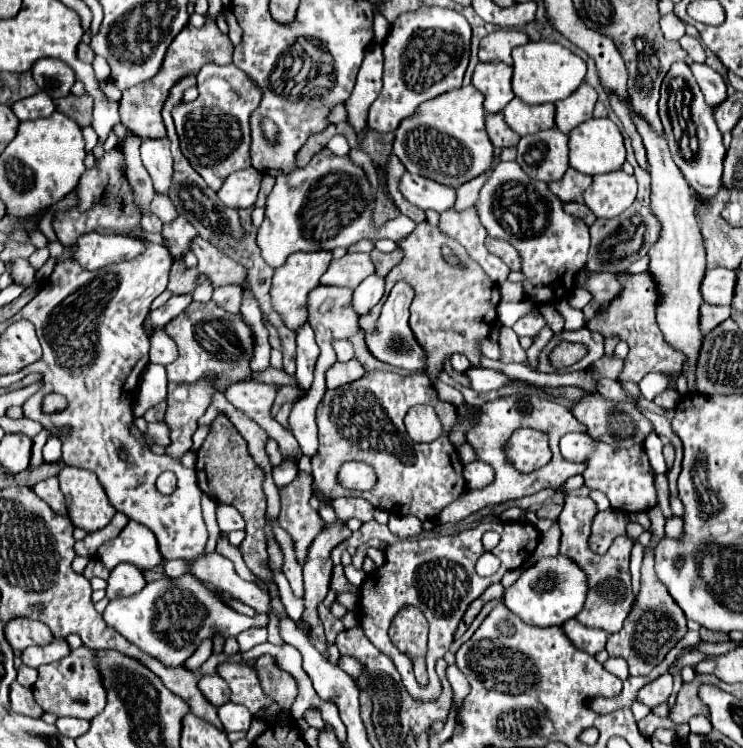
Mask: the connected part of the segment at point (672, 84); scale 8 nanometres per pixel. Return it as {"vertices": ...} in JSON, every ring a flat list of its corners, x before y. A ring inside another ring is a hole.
{"vertices":[[683,60,673,64,663,80,659,116,665,128,665,138,669,142,673,162,679,166,689,186,701,196,713,196,721,186,723,158,727,148,723,146,721,132,717,128,717,122,713,120,713,108,705,104,703,92,701,88,697,88,693,72,689,72,689,64]]}

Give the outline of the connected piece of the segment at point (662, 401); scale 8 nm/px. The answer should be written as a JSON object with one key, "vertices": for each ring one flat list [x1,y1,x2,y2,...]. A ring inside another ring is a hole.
{"vertices":[[665,390,665,392,661,392,659,396,655,396,655,400,653,400,653,402,655,402,657,406,661,406,661,408,669,410,669,408,675,408,677,400,679,400,679,394,677,394,675,390]]}

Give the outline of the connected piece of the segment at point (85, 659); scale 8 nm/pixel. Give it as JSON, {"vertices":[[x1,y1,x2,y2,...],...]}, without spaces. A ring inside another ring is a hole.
{"vertices":[[77,648,69,656,45,664,37,668,39,678,33,684,35,700,37,704,55,716,73,716,73,718,85,718,91,720,105,708,105,688,101,684,101,678,97,670,93,668,93,650,91,648]]}

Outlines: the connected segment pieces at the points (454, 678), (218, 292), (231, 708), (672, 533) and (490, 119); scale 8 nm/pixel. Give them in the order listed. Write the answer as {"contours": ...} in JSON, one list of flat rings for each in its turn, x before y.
{"contours":[[[447,666,447,680,449,680,449,684,451,684,453,692,455,692,453,694,453,702,455,702,457,714,459,714,461,708,463,708,463,700,469,694,469,682,467,682,465,674,459,672,457,666]],[[229,284,229,286,217,286,213,290,213,300,225,310,229,312,239,312,239,306,241,306,241,286,237,284]],[[227,702,227,704,219,706,217,714,219,714,219,720,221,720,225,732,249,730,249,724,253,720,253,714,245,706,235,704,235,702]],[[673,516,667,524,665,524,665,536,667,538,681,538,683,536,683,528,679,528,679,522,683,522,681,518]],[[487,114,487,134,491,138,491,142,497,148,507,148,507,146,517,146,519,136,505,124,503,114]]]}

